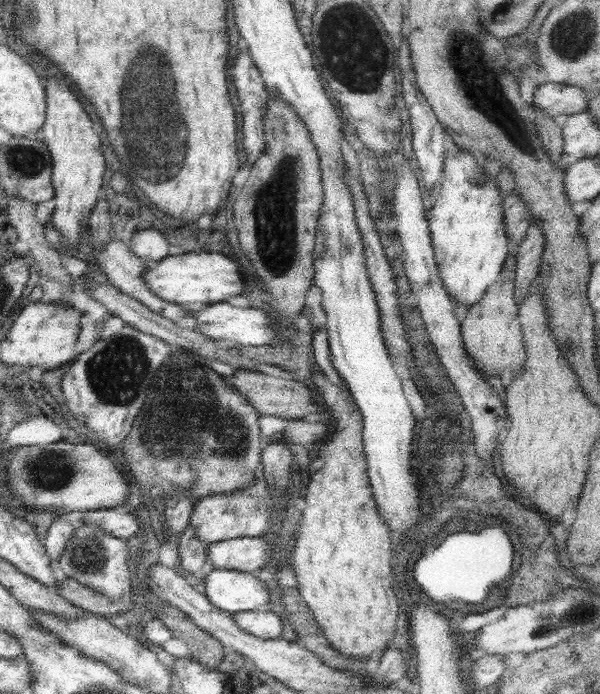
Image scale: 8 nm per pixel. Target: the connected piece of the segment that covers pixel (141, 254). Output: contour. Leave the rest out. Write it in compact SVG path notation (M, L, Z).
M145 229L135 232L129 242L129 249L143 261L145 268L153 268L159 260L167 256L167 247L170 244L161 232Z

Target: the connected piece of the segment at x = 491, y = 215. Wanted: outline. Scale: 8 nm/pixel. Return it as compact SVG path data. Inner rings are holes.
M459 147L455 148L455 152L445 156L439 184L437 190L433 193L432 206L429 210L430 218L427 222L433 256L435 263L437 263L437 272L443 287L447 289L449 298L456 306L461 305L470 308L483 298L485 289L497 279L503 261L507 257L509 243L506 230L504 230L502 197L499 195L494 173L492 176L485 176L475 186L469 186L467 178L463 178L463 158L467 158L467 156L469 156L469 151Z

